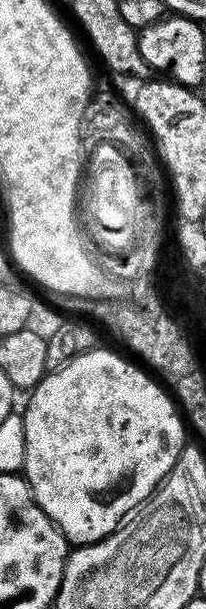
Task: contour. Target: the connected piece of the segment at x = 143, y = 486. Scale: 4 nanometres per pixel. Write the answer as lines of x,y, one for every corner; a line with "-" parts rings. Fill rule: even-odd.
119,350
116,351
87,351
74,357
57,371
48,371
44,380
32,388
27,396
28,408
22,411
25,431
22,474
32,488
36,504
44,510
48,520
66,536
69,544
78,547
107,540
172,474
172,467
186,445
185,420
178,410
177,400
159,382
156,384
143,366
135,367
130,360
119,355
-
132,437
140,447
140,459
120,459
118,453
122,449
132,449

